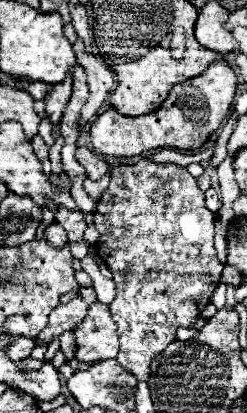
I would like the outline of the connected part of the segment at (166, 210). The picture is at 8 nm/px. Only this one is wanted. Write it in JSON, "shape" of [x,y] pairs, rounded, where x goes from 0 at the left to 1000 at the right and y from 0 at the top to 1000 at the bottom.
{"shape":[[[567,383],[551,397],[462,402],[445,416],[445,450],[381,508],[381,547],[405,562],[397,620],[453,654],[470,683],[470,722],[445,736],[445,760],[486,814],[470,872],[559,920],[607,915],[615,872],[713,823],[729,789],[794,785],[891,683],[907,639],[883,630],[866,600],[866,533],[874,523],[834,504],[826,465],[794,431],[737,402],[632,397],[607,383]]]}

